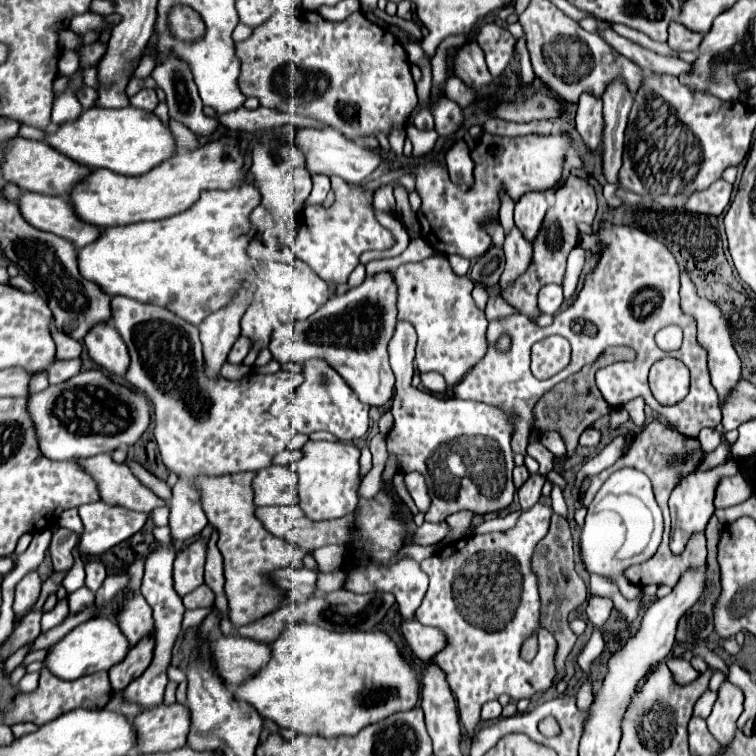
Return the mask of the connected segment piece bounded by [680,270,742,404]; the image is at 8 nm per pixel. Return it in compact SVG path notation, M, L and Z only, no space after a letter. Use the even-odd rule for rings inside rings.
M682 270L680 272L680 308L690 314L696 320L696 328L698 328L698 344L702 344L702 348L708 354L708 372L710 372L710 382L718 392L720 404L724 404L724 400L728 398L728 392L732 392L732 388L740 382L742 378L742 362L734 350L732 338L730 338L730 330L728 330L728 320L722 314L722 310L718 308L716 302L700 298L696 294L696 286L690 280L688 272Z

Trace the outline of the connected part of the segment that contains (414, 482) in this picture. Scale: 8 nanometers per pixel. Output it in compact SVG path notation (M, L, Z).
M408 472L408 474L404 474L404 484L406 484L414 504L418 506L418 510L426 512L428 506L430 506L430 496L428 496L428 490L426 490L424 476L420 476L418 472Z

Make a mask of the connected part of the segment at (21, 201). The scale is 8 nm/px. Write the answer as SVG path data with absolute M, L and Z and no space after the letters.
M22 192L16 204L28 224L42 232L52 232L60 238L66 238L76 248L82 248L100 236L100 228L82 224L82 220L78 220L74 214L72 204L60 196Z

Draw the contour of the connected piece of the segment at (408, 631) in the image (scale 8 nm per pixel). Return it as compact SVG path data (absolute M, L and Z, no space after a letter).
M404 620L400 630L408 648L418 660L428 660L446 646L446 638L438 628L422 626L416 620Z

